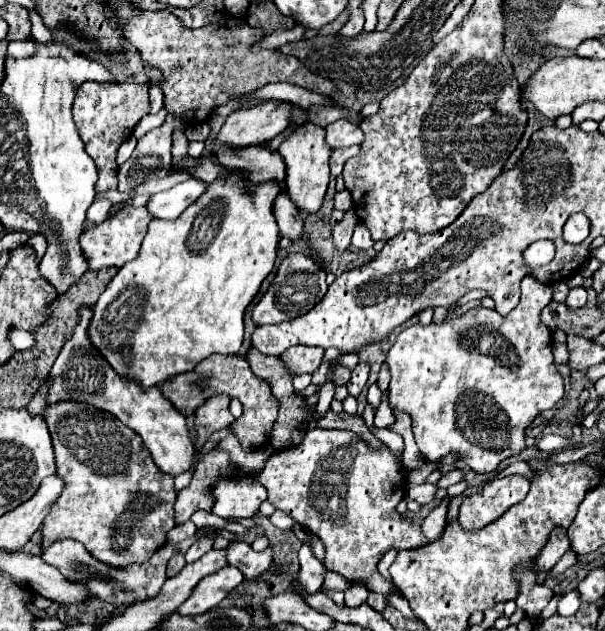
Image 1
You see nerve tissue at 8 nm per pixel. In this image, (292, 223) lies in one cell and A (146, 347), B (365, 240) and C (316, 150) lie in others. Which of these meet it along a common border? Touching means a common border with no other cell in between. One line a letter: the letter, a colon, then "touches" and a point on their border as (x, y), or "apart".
A: touches (274, 215)
B: apart
C: touches (294, 204)

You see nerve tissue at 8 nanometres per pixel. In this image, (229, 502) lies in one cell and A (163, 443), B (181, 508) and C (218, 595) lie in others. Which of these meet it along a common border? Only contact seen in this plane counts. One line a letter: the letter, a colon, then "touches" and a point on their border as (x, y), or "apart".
A: apart
B: touches (216, 486)
C: apart

